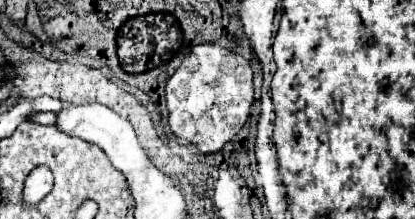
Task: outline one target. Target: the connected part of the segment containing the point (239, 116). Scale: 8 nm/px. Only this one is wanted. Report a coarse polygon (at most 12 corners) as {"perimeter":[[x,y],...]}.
{"perimeter":[[200,43],[166,83],[170,131],[214,153],[254,103],[248,61]]}

